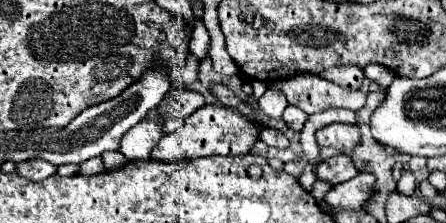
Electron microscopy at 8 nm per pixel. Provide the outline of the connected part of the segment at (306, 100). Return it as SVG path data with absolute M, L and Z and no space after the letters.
M296 75L268 85L284 91L288 97L288 103L300 107L308 115L314 115L332 107L360 111L366 103L366 95L360 89L350 91L318 75Z

